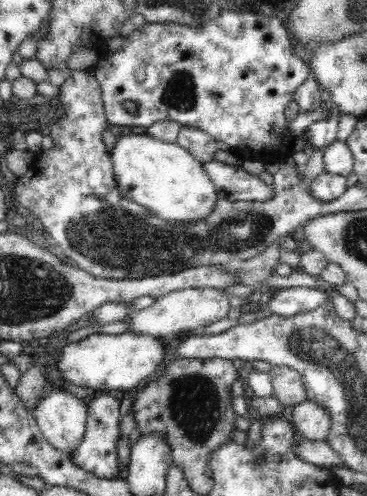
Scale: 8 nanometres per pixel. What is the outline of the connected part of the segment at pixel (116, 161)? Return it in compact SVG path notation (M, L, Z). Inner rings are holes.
M147 134L120 136L110 152L112 173L120 194L164 220L196 222L208 216L217 196L214 183L195 156L177 143L170 144Z

